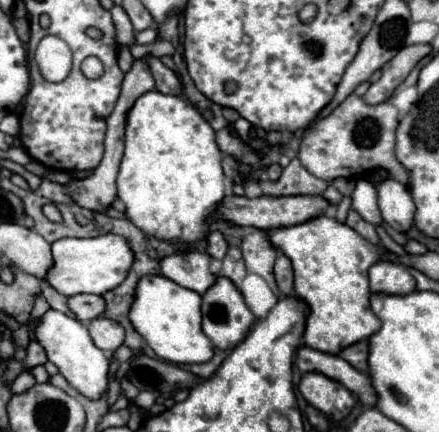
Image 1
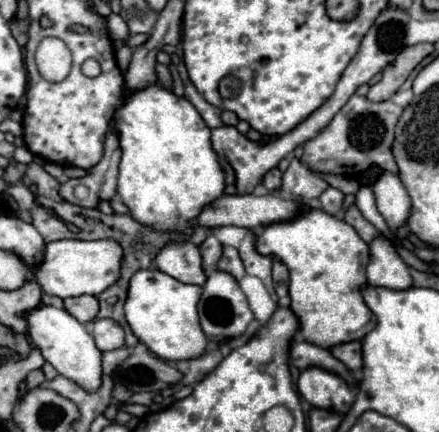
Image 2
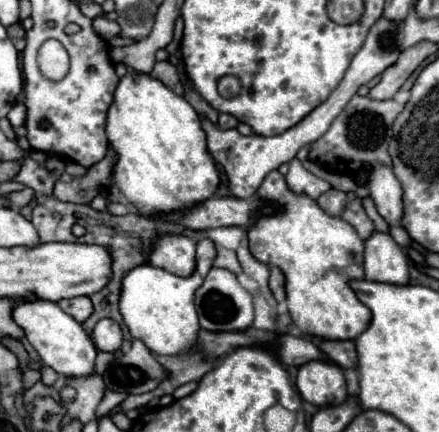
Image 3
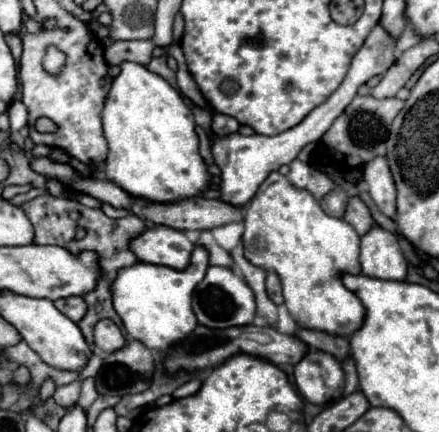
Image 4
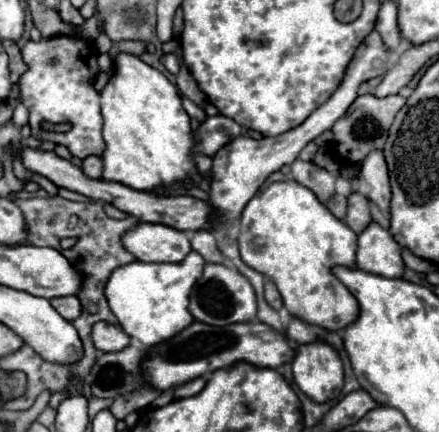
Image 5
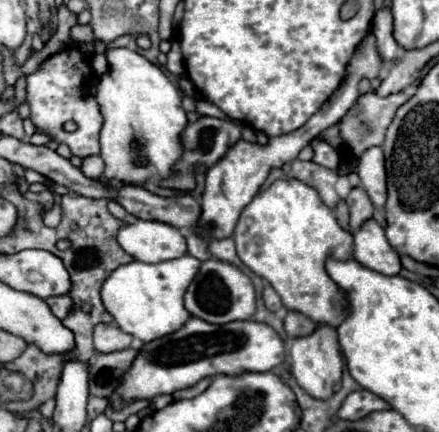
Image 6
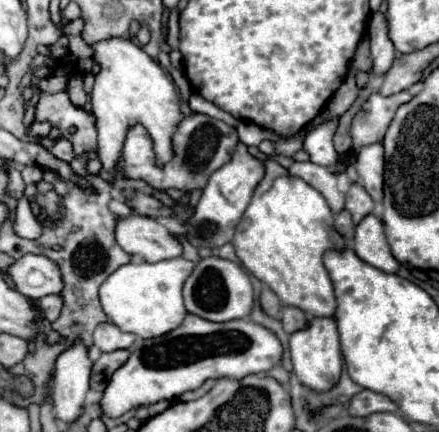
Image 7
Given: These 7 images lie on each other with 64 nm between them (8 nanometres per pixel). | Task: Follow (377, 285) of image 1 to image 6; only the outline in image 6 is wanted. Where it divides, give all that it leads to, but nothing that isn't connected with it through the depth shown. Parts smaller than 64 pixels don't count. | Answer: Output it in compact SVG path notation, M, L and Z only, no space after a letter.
M374 218L354 232L354 258L358 264L386 276L396 276L402 270L398 252L390 246L384 228Z

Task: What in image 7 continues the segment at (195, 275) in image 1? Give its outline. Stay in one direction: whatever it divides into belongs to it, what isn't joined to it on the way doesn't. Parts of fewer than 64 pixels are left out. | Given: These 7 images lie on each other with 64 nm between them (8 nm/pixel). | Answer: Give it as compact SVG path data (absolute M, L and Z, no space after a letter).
M138 214L118 220L116 242L128 254L140 256L146 262L160 262L182 254L180 240L168 228L154 218Z

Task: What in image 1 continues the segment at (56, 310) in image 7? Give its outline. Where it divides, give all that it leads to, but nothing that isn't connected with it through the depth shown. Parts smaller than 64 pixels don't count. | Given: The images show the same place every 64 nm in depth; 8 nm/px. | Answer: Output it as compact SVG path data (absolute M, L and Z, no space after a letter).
M96 294L70 296L68 298L68 306L70 306L70 310L76 314L76 318L80 322L90 322L90 320L98 318L104 312L104 308L106 308L104 298L96 296Z

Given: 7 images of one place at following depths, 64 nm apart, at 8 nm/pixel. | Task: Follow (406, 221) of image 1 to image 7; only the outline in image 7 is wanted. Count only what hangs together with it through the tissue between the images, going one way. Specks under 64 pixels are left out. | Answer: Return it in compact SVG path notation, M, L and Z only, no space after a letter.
M382 144L364 146L358 152L356 160L358 184L366 188L374 202L382 202L384 198L384 148Z

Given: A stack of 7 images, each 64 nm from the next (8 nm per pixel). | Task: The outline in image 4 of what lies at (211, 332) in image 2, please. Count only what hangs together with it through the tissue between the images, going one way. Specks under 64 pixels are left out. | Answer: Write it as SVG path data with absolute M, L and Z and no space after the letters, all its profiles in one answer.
M222 266L208 268L204 280L194 290L192 306L198 316L198 322L208 328L244 326L244 324L250 324L256 316L256 302L254 302L254 292L250 290L250 286L234 270L222 268Z

